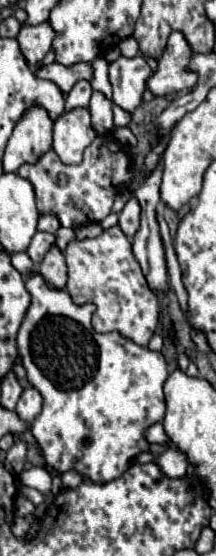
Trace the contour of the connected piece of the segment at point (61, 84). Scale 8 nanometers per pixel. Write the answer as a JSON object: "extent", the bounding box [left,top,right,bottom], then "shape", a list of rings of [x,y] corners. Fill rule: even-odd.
{"extent":[37,63,91,93],"shape":[[[51,63],[37,71],[37,77],[53,81],[63,93],[71,91],[71,87],[81,79],[91,79],[91,65],[89,63],[77,63],[73,67],[65,67],[59,63]]]}

